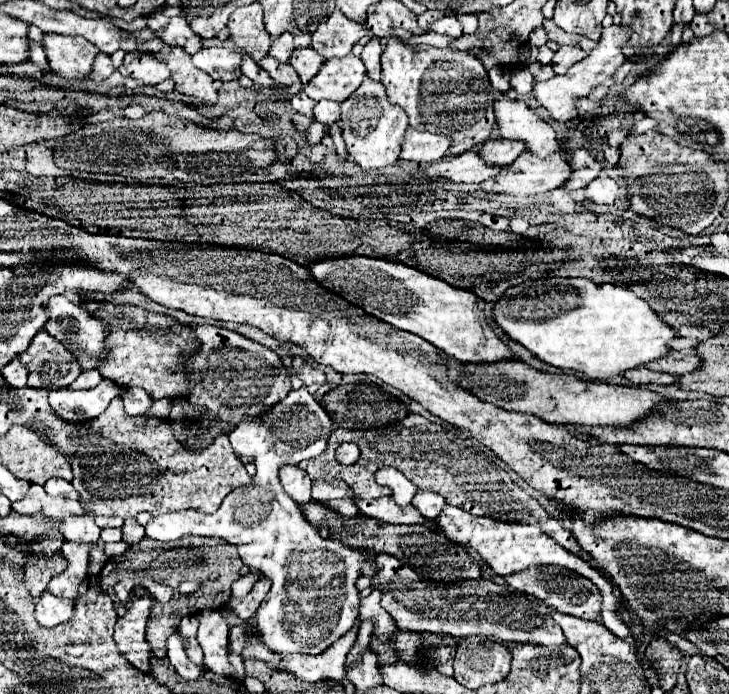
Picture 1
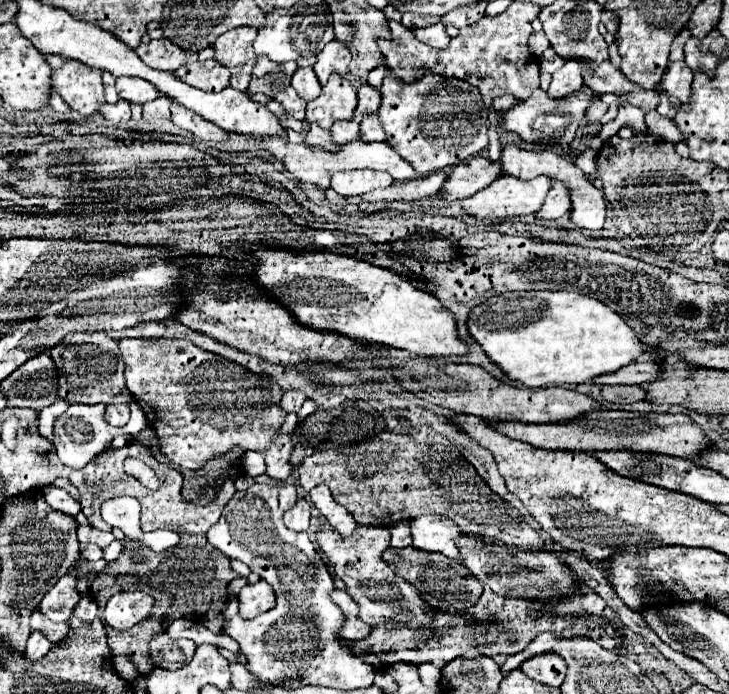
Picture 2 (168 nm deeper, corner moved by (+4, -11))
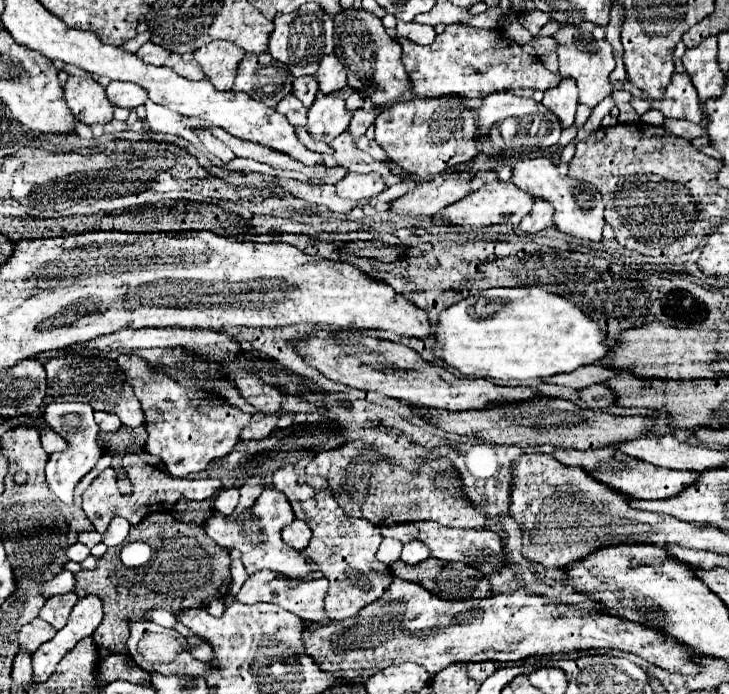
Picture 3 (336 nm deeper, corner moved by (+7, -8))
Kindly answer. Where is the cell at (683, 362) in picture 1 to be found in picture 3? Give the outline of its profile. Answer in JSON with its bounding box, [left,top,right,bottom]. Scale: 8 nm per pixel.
[543,364,617,390]

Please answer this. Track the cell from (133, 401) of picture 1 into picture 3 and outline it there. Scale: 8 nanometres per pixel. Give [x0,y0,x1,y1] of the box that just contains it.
[95,412,121,432]

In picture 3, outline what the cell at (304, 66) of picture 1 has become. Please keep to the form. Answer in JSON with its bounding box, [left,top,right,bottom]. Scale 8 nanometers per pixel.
[293,76,319,108]

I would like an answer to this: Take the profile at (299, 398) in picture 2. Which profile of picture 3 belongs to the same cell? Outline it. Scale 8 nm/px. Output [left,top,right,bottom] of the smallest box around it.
[239,414,279,440]

